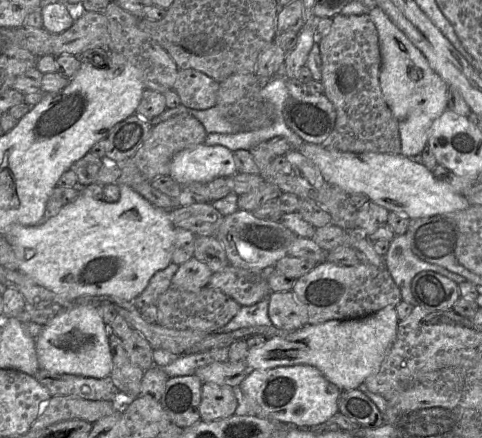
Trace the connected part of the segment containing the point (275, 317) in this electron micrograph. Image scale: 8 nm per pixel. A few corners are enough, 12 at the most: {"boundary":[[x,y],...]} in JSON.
{"boundary":[[292,291],[271,292],[268,315],[282,331],[308,324]]}

